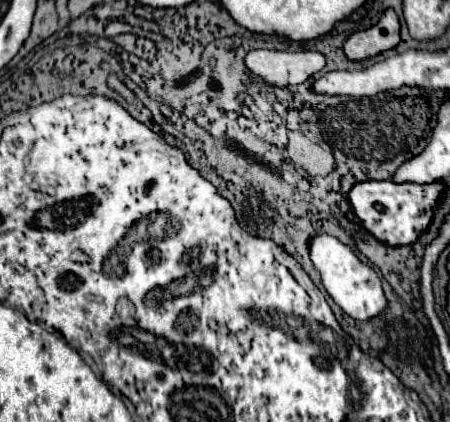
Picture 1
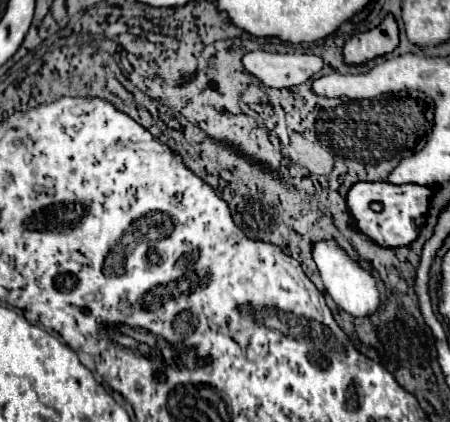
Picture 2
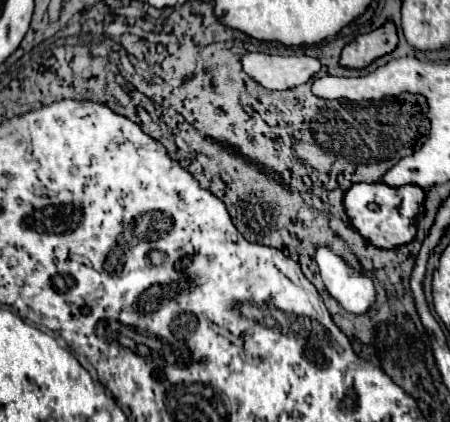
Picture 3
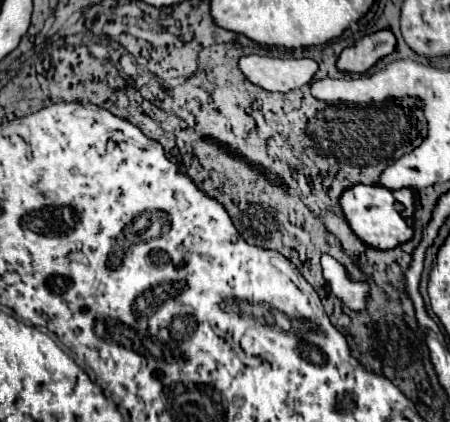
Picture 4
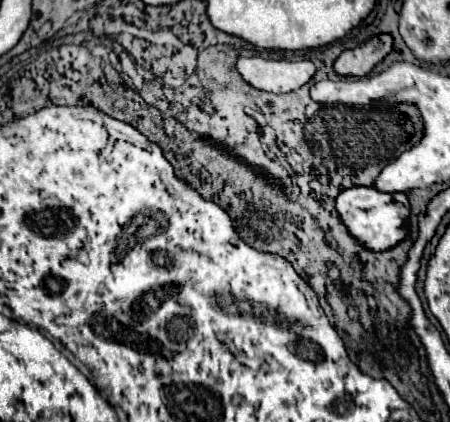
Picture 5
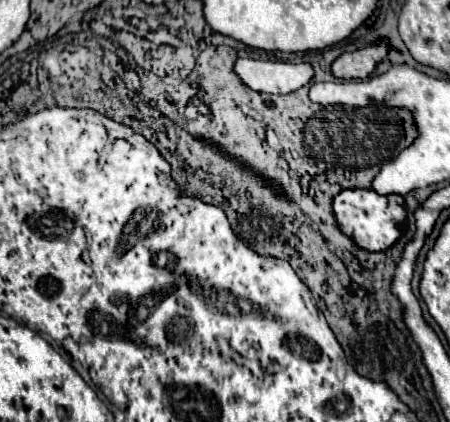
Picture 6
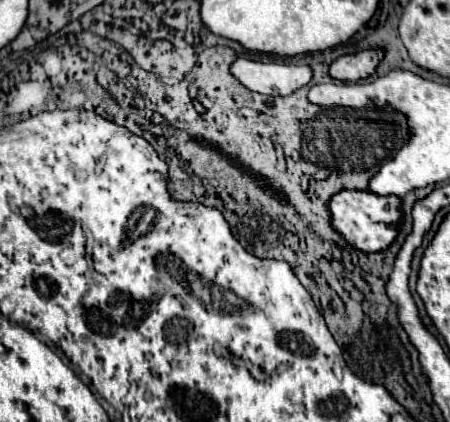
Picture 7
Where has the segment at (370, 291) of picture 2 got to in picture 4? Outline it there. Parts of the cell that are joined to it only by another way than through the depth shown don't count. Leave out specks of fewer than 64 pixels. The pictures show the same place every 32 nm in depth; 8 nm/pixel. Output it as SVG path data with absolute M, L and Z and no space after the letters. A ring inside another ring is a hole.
M330 254L320 256L322 276L326 284L330 286L330 292L350 310L364 310L370 298L370 286L366 280L352 280L346 272L346 268L332 258Z

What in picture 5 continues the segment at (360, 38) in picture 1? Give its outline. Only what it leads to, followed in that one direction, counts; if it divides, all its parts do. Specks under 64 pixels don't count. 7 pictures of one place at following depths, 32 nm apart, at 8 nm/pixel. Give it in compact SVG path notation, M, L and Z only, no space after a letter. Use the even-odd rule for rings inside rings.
M378 34L374 38L364 40L360 46L352 50L344 50L334 68L342 76L366 76L384 56L388 56L394 48L394 38L390 34Z

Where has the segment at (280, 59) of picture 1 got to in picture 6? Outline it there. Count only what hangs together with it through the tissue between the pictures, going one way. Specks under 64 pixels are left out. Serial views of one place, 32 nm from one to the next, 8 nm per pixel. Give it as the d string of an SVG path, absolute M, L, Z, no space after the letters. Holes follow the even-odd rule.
M238 58L234 66L240 80L258 92L268 94L290 94L314 76L314 68L308 62L276 62L276 60L254 60Z

